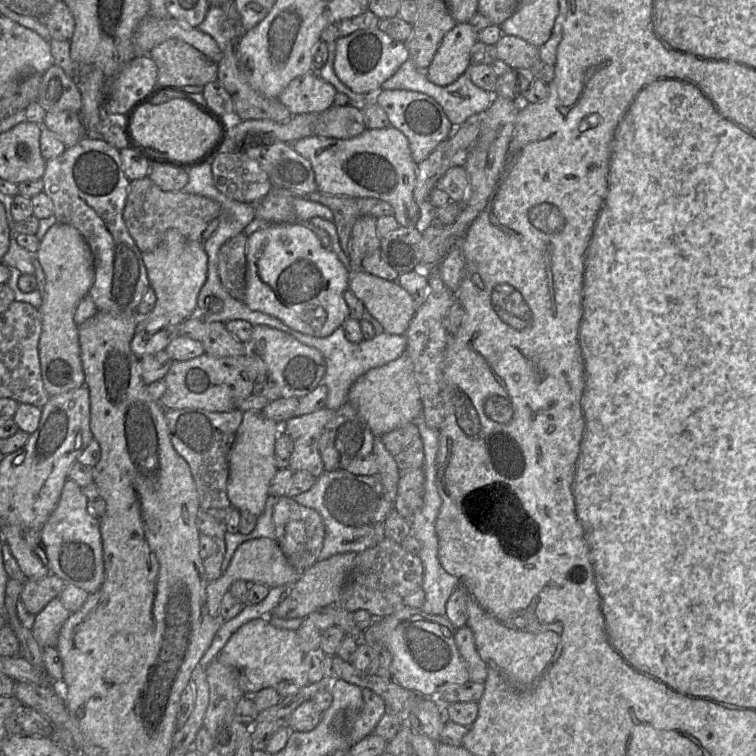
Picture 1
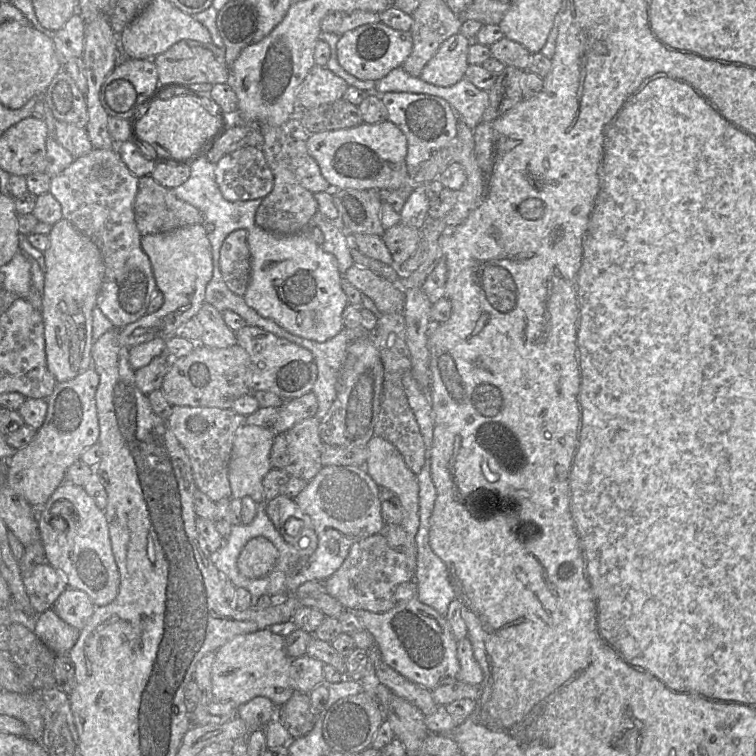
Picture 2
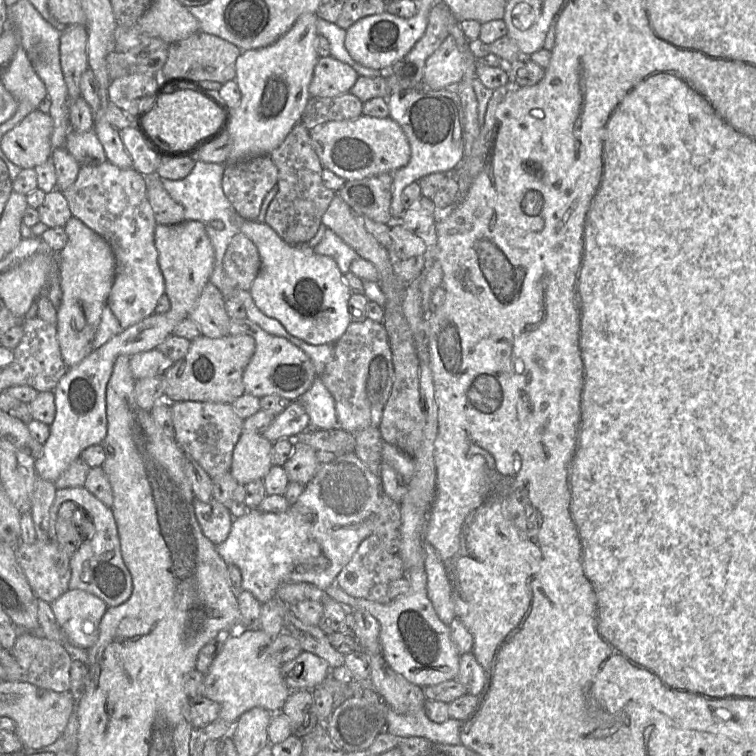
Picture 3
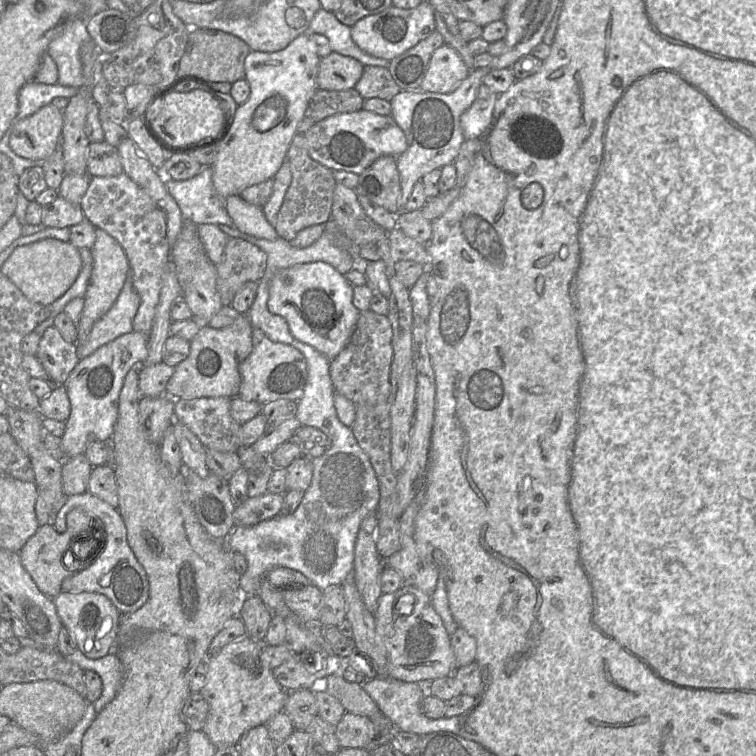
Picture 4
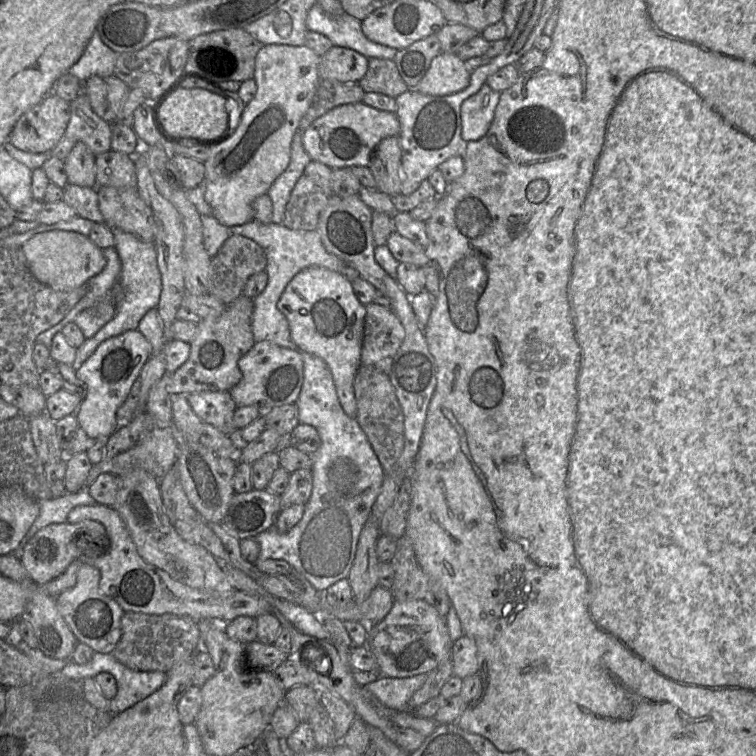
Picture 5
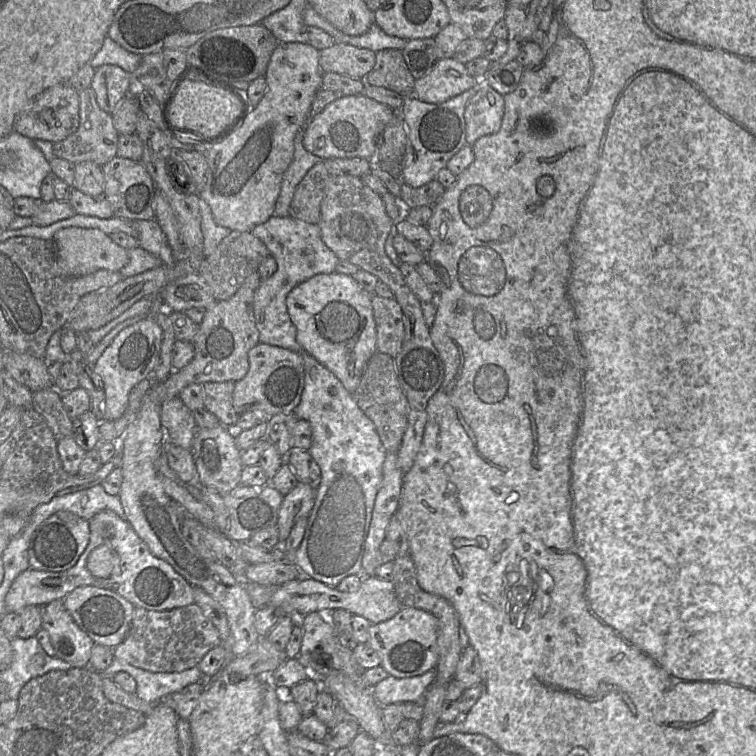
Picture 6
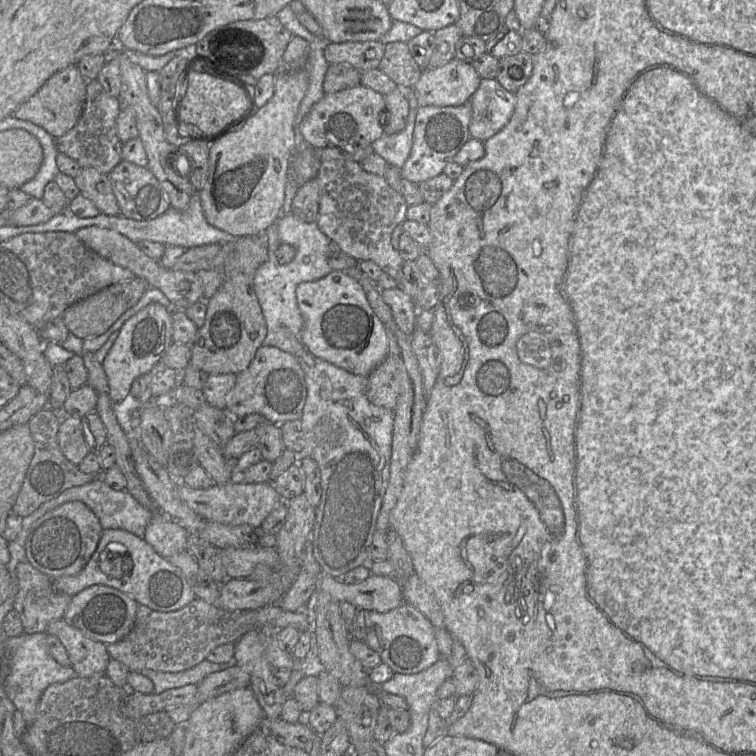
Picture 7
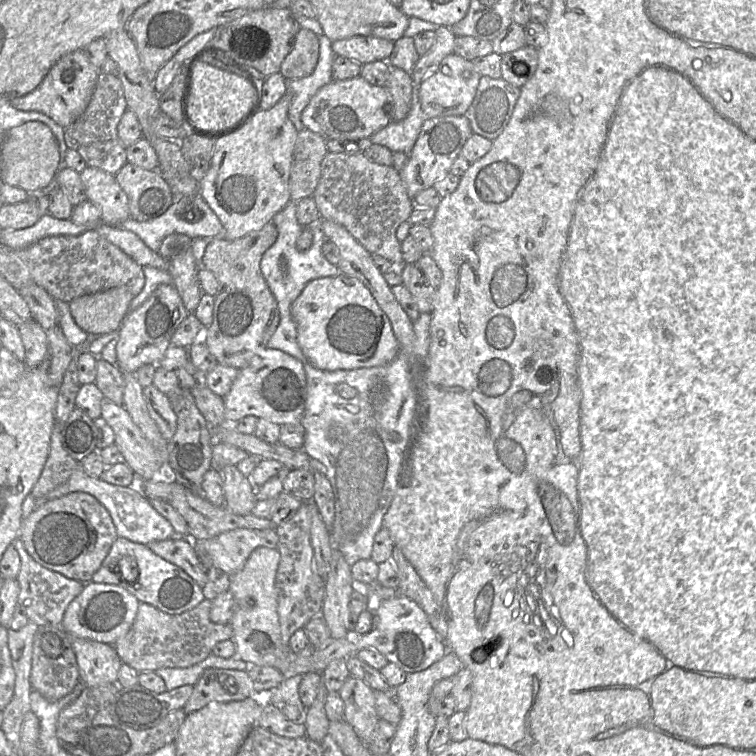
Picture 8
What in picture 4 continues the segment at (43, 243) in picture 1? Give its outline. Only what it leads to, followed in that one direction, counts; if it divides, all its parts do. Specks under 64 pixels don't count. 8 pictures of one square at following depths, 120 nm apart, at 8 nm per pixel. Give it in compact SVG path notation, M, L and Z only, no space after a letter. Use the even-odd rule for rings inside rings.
M96 228L96 239L90 248L93 257L92 273L85 295L84 306L77 323L76 345L86 341L94 324L110 309L116 301L125 281L130 277L130 266L120 244L108 233Z

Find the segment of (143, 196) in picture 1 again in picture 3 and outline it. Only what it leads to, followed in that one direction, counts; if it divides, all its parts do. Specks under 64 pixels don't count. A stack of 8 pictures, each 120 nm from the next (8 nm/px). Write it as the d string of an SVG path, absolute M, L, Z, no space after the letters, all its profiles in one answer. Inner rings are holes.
M154 173L146 177L148 201L154 218L160 225L175 225L185 221L185 210L164 188L161 178Z

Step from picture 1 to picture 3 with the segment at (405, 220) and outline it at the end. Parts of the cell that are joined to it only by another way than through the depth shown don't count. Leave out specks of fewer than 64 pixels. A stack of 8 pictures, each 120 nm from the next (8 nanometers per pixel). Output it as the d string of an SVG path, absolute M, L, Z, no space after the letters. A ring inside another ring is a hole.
M361 115L356 119L329 121L309 131L311 145L323 168L344 179L359 180L394 173L410 160L410 145L402 128L389 117Z

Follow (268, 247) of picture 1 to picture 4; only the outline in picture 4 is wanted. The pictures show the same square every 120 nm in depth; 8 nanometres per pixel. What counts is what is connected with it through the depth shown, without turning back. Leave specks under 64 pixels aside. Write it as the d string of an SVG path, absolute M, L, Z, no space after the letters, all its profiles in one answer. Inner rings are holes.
M239 195L228 196L224 204L233 226L244 234L266 240L278 238L263 213L263 207L250 204ZM316 261L278 271L270 281L267 308L285 318L294 338L332 360L349 341L360 314L352 298L353 286L344 275L328 263Z

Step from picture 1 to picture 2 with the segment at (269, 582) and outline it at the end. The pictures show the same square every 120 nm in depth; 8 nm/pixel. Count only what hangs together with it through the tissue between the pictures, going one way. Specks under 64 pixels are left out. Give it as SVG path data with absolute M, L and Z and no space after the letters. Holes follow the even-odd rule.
M265 537L250 539L242 548L237 558L239 572L251 579L266 576L275 566L278 551Z

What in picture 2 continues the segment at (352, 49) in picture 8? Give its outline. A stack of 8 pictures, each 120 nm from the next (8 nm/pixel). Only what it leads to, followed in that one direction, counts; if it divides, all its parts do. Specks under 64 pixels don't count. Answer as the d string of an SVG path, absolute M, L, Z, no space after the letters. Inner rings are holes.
M314 65L296 93L300 109L316 108L342 99L349 85L326 66Z

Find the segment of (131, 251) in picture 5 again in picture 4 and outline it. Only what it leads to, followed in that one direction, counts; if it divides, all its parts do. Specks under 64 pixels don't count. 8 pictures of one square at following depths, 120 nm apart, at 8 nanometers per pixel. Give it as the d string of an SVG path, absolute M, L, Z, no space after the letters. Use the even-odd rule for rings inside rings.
M129 277L110 309L94 324L86 341L77 345L79 360L91 355L116 338L133 332L133 319L140 305L140 297Z

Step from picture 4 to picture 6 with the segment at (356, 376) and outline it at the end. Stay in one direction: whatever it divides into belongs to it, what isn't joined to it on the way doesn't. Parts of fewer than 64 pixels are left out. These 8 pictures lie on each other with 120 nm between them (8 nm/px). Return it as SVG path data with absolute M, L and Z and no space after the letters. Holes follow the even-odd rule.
M372 295L372 309L376 326L377 352L395 358L404 339L403 312L394 299Z

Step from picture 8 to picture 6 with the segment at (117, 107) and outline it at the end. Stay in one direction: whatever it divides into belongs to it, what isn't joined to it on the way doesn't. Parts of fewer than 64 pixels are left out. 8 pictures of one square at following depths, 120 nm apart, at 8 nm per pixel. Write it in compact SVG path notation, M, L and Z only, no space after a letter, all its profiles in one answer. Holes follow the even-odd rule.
M91 87L79 92L79 118L77 130L62 141L53 144L55 157L74 164L90 161L103 166L117 156L119 133L114 127L112 114L102 110Z

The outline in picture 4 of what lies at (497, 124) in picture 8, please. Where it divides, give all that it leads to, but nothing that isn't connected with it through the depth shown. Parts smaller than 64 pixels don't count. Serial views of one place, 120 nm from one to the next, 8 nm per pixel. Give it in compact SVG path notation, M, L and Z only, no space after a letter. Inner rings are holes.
M483 83L476 99L462 114L460 125L465 140L480 139L489 127L498 94Z

